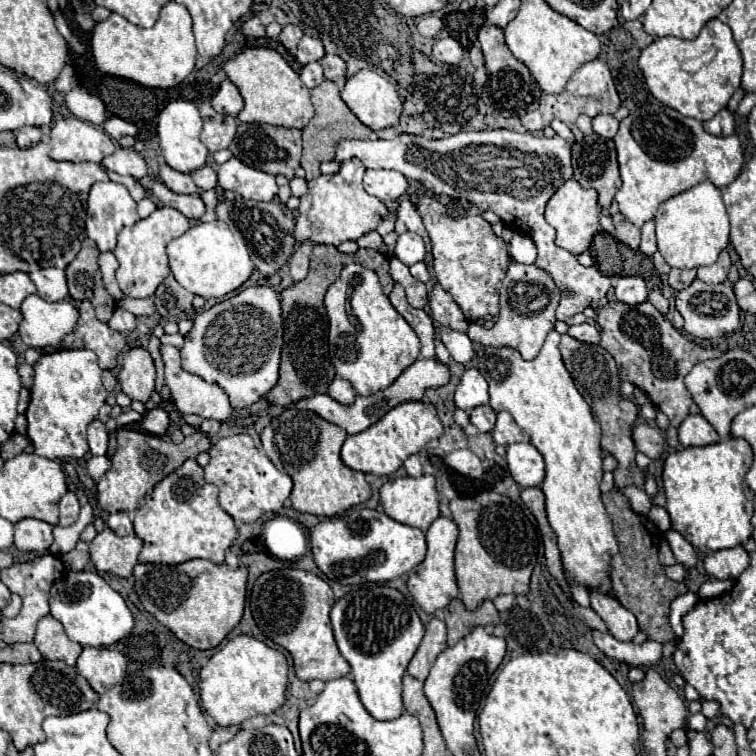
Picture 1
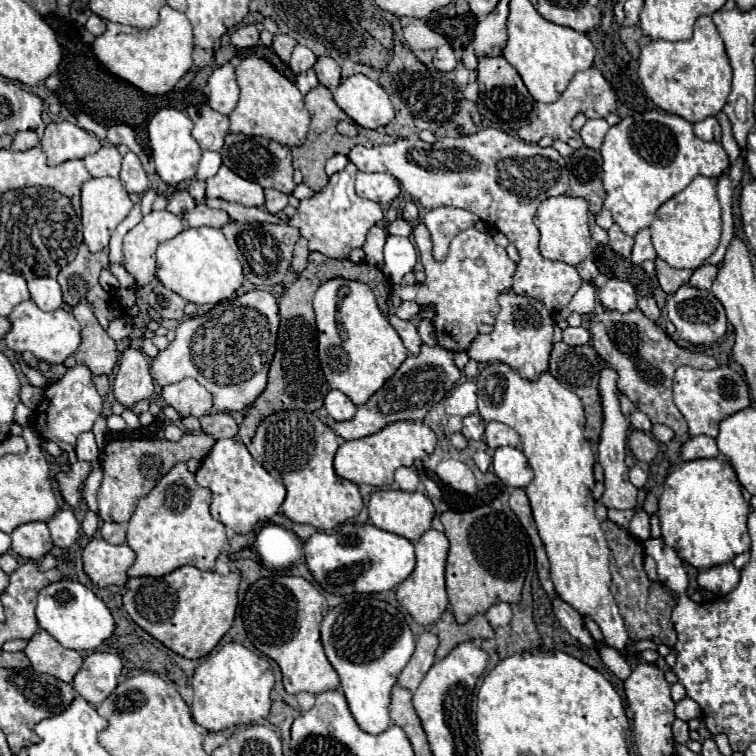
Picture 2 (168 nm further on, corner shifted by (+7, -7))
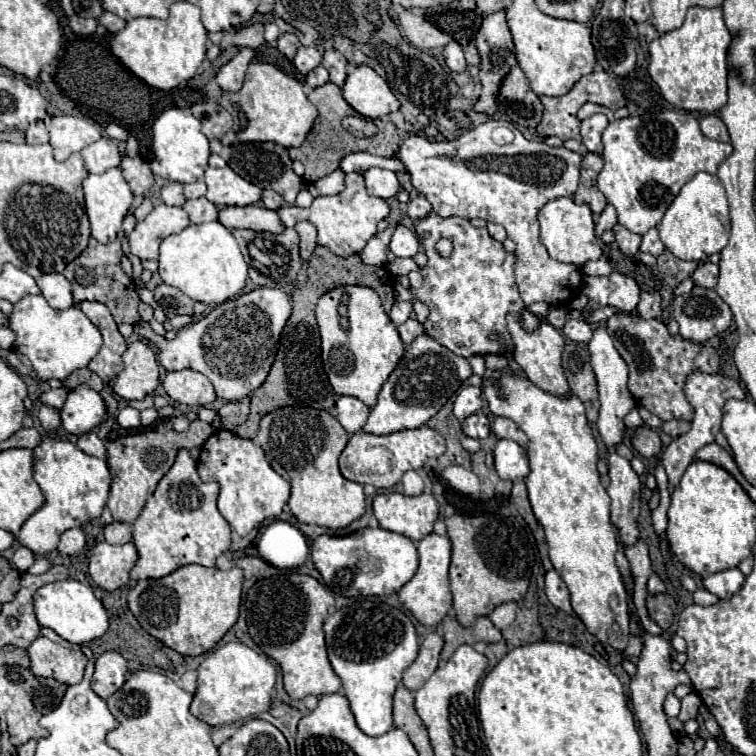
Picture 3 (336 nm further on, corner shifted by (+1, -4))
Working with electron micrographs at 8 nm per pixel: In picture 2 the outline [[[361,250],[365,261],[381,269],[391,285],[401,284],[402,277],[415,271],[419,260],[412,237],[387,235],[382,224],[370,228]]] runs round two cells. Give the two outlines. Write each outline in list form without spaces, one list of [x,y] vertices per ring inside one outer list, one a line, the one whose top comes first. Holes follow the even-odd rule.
[[[382,224],[372,226],[366,235],[366,241],[362,245],[365,254],[365,261],[376,268],[383,268],[385,261],[383,256],[383,247],[387,234]]]
[[[387,235],[383,247],[384,267],[381,272],[386,275],[391,285],[401,284],[402,277],[415,271],[419,252],[412,237],[402,235]]]

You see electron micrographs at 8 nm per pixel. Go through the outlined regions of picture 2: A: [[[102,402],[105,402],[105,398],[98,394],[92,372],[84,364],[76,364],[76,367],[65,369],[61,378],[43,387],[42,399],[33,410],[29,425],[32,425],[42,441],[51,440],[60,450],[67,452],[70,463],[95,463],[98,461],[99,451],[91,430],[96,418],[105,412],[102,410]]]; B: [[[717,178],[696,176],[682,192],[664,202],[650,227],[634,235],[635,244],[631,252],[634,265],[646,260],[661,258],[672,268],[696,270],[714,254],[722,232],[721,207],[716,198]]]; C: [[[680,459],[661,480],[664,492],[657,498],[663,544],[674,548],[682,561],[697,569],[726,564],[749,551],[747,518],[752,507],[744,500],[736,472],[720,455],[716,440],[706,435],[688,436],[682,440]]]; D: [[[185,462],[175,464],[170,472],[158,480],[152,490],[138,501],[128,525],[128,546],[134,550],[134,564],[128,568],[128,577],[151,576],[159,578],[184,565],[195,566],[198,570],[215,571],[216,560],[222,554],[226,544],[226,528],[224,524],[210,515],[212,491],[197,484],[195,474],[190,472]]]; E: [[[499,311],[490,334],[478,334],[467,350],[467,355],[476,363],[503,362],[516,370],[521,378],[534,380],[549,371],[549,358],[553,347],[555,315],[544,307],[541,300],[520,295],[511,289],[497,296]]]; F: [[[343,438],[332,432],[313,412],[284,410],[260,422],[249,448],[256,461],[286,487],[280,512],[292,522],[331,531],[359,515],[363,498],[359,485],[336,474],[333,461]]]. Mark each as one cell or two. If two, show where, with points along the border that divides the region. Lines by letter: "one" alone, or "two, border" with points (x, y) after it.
A: two, border (90, 431), (83, 431), (76, 438), (74, 450), (77, 460)
B: two, border (649, 227), (650, 241), (657, 256)
C: two, border (721, 456), (697, 457), (681, 461)
D: one
E: one
F: one

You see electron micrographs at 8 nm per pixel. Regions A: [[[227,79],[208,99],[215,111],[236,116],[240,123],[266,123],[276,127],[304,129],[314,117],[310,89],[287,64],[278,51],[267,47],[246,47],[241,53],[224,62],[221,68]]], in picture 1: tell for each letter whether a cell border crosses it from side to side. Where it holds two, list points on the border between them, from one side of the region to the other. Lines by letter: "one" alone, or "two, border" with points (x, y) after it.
A: two, border (227, 78), (238, 88), (243, 100), (243, 106), (236, 113), (236, 116)

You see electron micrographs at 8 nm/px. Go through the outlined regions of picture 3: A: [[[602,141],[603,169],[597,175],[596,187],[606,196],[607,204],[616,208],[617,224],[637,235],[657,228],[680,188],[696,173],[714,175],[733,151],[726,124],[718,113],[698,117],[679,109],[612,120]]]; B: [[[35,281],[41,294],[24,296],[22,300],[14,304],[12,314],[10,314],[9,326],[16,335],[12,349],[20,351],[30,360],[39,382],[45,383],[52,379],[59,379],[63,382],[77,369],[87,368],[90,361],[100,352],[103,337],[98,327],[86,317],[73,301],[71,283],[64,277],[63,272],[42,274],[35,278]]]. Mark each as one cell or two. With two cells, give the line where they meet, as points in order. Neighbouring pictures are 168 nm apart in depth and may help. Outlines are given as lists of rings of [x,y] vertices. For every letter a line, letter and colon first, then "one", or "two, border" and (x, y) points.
A: two, border (699, 117), (698, 125), (708, 137), (729, 142)
B: two, border (41, 293), (53, 308), (62, 309), (75, 304)

